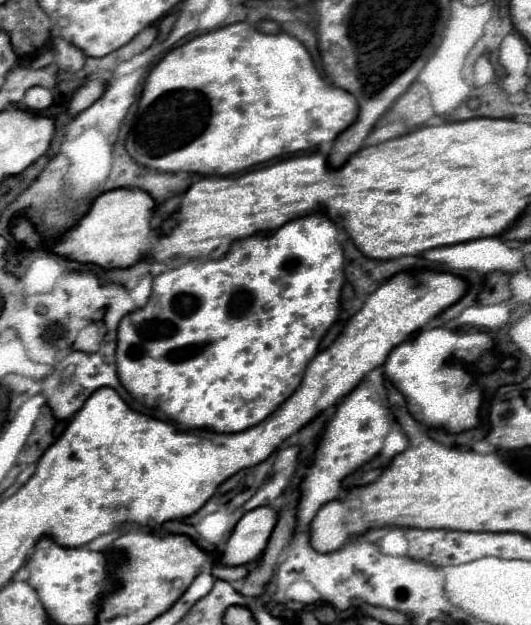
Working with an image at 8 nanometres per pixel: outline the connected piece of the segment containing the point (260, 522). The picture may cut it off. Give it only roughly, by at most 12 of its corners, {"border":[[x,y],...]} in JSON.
{"border":[[278,510],[246,512],[228,536],[218,562],[260,560]]}

